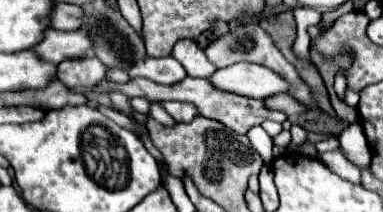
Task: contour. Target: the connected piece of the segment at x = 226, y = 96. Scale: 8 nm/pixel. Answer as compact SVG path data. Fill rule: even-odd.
M186 77L184 81L176 83L176 85L158 85L154 81L148 81L148 79L132 79L124 85L118 85L118 83L110 83L110 81L102 81L96 91L98 93L108 93L112 89L120 89L124 95L128 97L146 97L150 101L188 101L188 103L194 103L200 113L208 119L216 119L216 121L222 121L226 127L230 127L232 131L244 135L250 127L254 125L260 125L262 121L270 119L270 121L278 121L278 123L284 123L286 121L286 115L280 113L280 111L272 111L268 109L262 101L258 99L248 99L248 97L242 97L242 95L236 95L236 93L228 93L228 91L222 91L222 89L216 89L210 79L194 79L194 77Z

